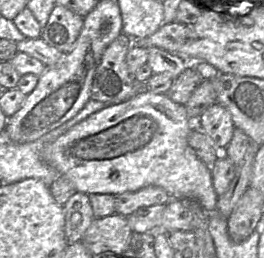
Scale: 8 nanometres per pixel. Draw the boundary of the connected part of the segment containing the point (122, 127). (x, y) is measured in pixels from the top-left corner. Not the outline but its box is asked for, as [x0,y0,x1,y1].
[41,91,218,213]

